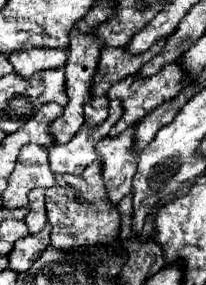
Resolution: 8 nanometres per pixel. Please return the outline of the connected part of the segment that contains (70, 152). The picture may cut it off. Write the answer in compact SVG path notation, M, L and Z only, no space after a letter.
M110 101L108 107L108 119L96 127L96 129L80 129L76 137L64 145L52 145L48 149L48 159L50 159L50 169L54 173L82 173L86 165L96 161L96 149L94 145L108 135L112 125L122 117L122 105L120 101Z

